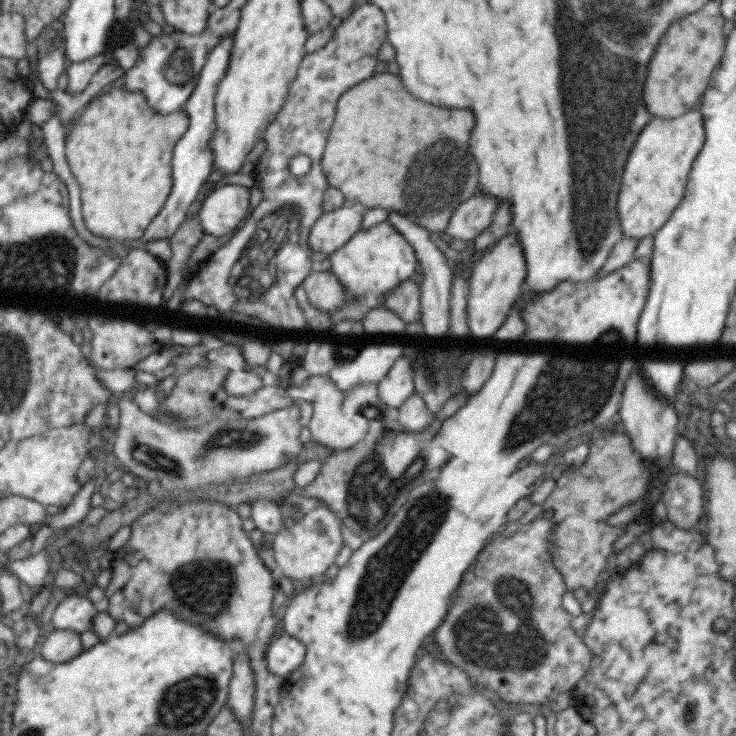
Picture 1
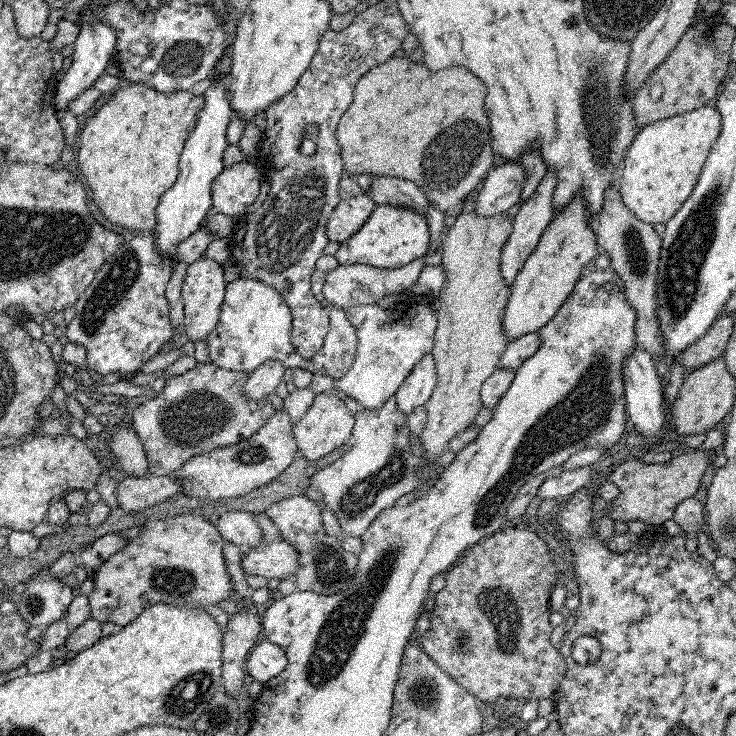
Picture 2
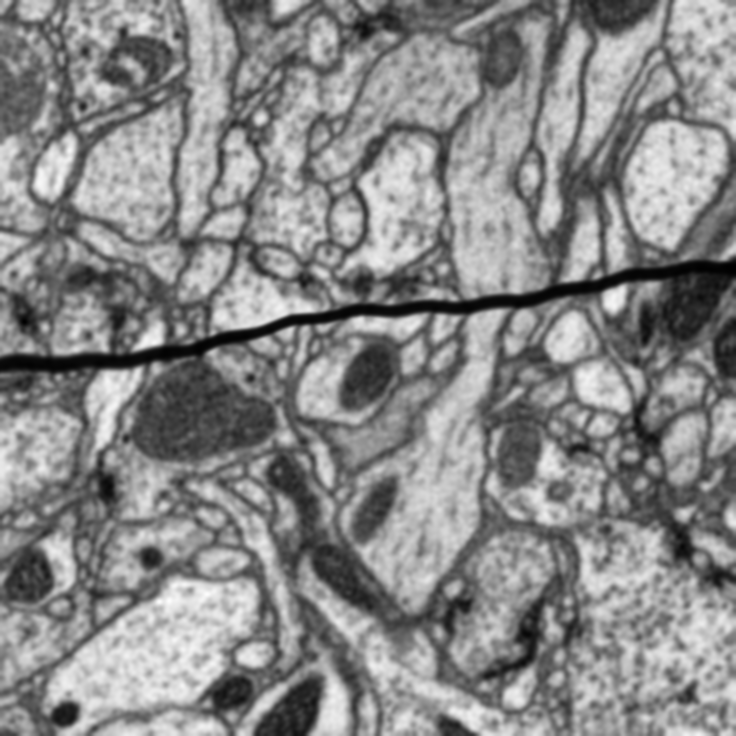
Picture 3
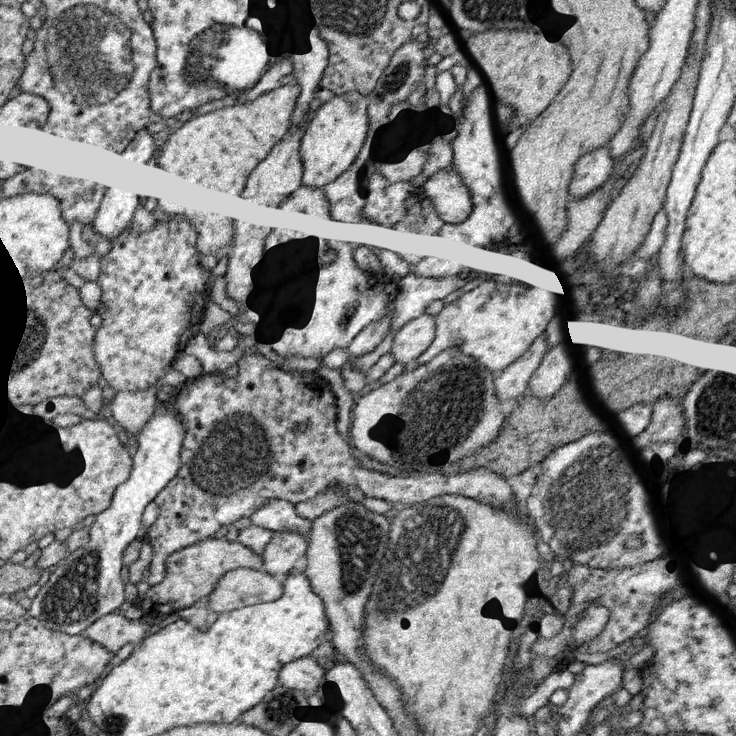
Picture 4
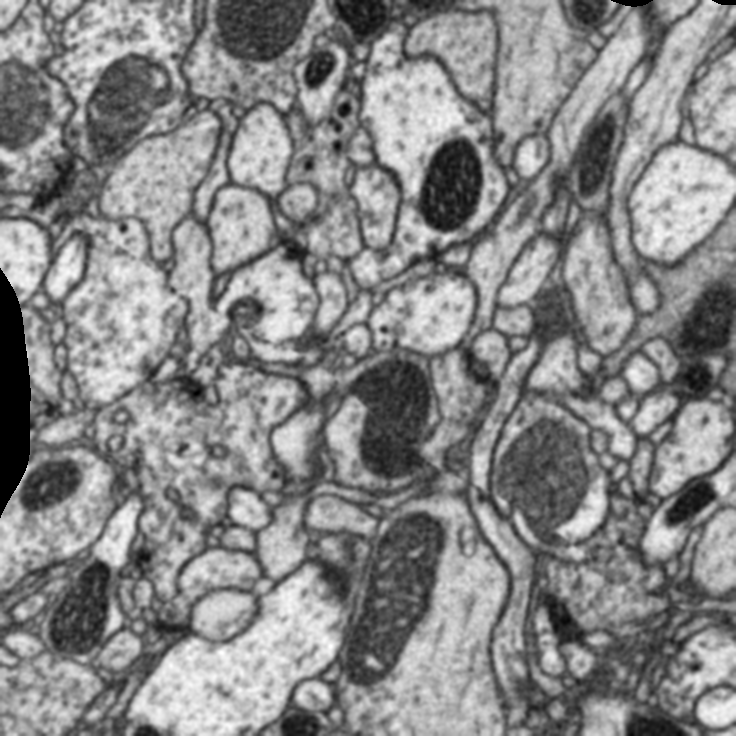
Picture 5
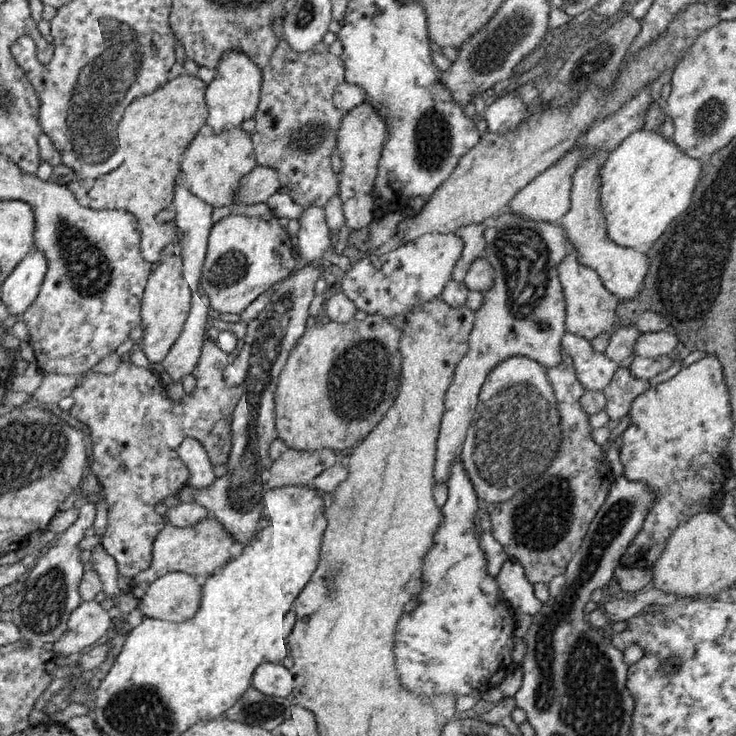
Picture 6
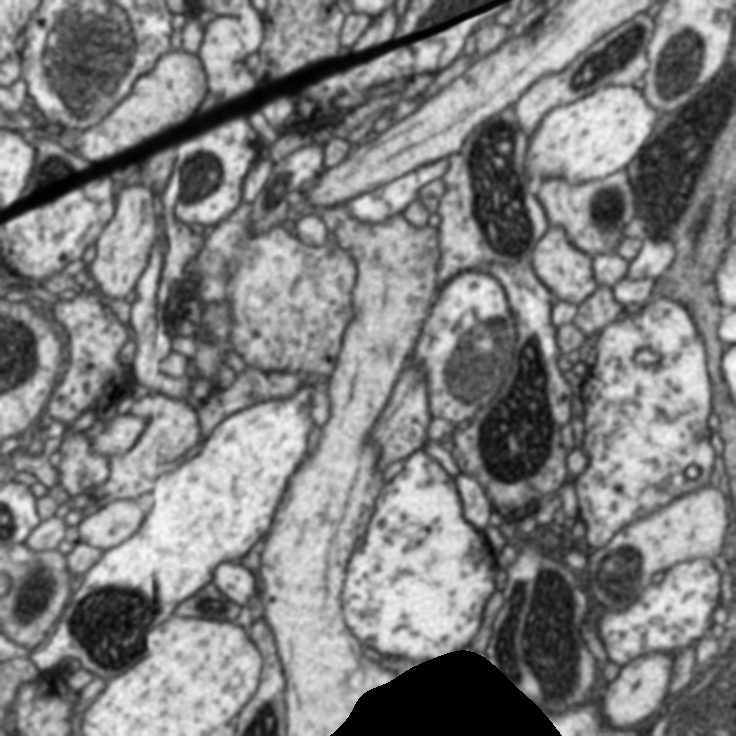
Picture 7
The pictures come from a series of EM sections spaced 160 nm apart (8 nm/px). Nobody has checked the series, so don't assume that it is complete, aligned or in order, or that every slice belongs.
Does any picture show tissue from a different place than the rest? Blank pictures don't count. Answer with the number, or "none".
none

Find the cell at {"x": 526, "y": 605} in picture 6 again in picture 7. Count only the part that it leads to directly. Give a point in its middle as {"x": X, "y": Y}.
{"x": 476, "y": 508}

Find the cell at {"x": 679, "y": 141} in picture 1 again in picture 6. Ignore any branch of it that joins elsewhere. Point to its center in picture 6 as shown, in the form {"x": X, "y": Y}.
{"x": 646, "y": 182}

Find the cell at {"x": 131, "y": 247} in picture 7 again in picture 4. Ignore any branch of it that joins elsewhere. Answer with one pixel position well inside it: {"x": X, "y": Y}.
{"x": 272, "y": 179}

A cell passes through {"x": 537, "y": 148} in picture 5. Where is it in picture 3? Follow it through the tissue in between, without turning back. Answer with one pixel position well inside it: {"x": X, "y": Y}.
{"x": 529, "y": 175}

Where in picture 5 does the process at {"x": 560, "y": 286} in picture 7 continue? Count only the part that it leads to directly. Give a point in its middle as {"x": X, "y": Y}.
{"x": 595, "y": 284}

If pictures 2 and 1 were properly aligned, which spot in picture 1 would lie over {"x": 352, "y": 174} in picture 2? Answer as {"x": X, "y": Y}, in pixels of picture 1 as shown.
{"x": 337, "y": 182}

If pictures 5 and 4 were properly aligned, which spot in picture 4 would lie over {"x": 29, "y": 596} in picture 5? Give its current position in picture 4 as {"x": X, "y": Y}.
{"x": 29, "y": 565}

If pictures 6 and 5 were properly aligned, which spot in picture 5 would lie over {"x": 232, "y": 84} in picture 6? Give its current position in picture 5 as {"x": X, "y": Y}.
{"x": 253, "y": 120}

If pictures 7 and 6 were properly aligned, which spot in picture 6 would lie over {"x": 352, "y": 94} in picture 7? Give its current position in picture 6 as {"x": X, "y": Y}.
{"x": 380, "y": 174}

